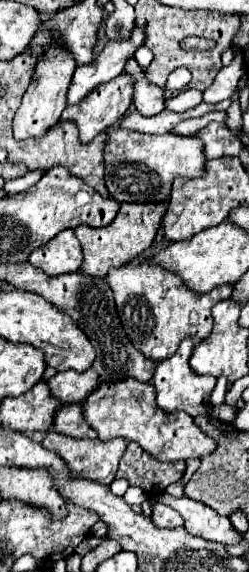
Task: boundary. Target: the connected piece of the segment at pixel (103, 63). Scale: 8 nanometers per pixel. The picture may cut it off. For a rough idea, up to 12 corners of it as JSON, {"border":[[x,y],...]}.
{"border":[[134,26],[128,38],[110,40],[96,62],[78,66],[68,104],[80,102],[94,86],[122,74],[144,44]]}

